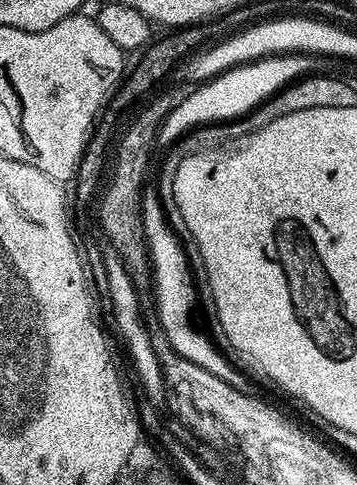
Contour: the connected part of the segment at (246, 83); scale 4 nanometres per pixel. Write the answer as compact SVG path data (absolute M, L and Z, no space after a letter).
M301 55L266 56L264 59L228 69L220 76L198 84L191 96L183 99L183 103L179 103L179 107L175 107L175 111L171 111L169 116L160 122L160 144L162 141L163 144L172 146L186 133L198 127L204 127L210 123L228 123L246 116L253 111L249 109L255 108L257 104L258 108L262 102L272 98L294 79L300 78L306 72L304 59L306 60Z

